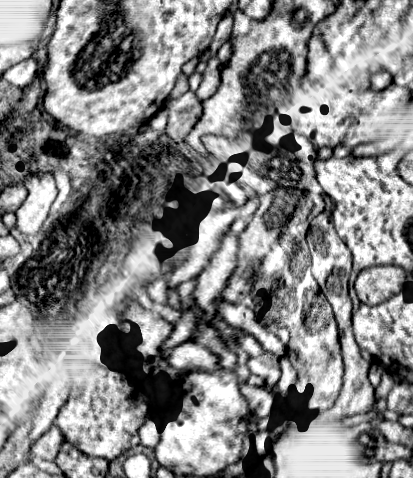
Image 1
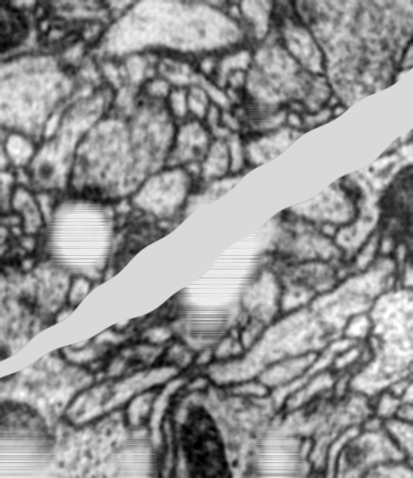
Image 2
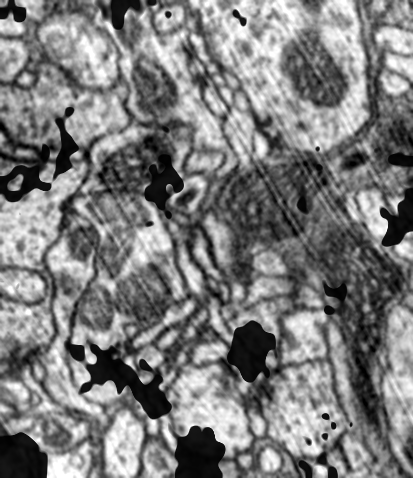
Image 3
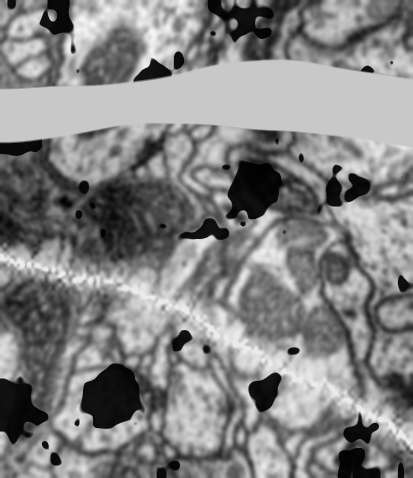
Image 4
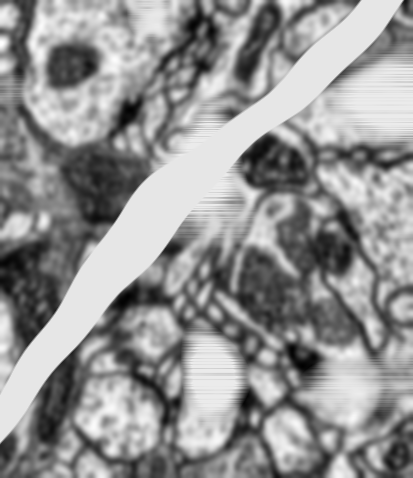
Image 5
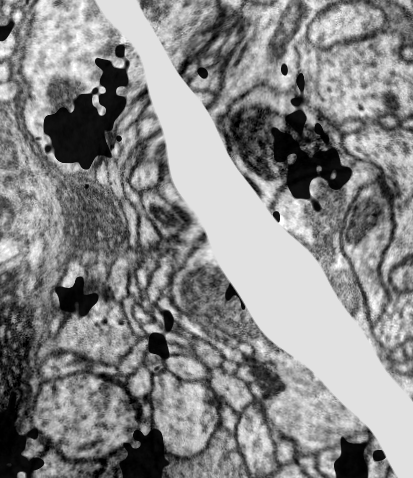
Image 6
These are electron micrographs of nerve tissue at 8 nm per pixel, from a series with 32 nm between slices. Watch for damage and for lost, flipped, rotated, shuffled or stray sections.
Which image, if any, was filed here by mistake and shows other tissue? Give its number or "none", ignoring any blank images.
2

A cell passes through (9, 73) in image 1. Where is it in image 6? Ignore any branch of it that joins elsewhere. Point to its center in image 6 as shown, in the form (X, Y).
(6, 92)

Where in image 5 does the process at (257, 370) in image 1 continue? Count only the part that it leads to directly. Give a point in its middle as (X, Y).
(265, 357)

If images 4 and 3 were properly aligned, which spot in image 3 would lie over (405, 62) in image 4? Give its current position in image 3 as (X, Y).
(27, 100)

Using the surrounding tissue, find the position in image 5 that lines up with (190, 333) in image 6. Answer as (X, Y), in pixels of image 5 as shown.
(235, 320)

